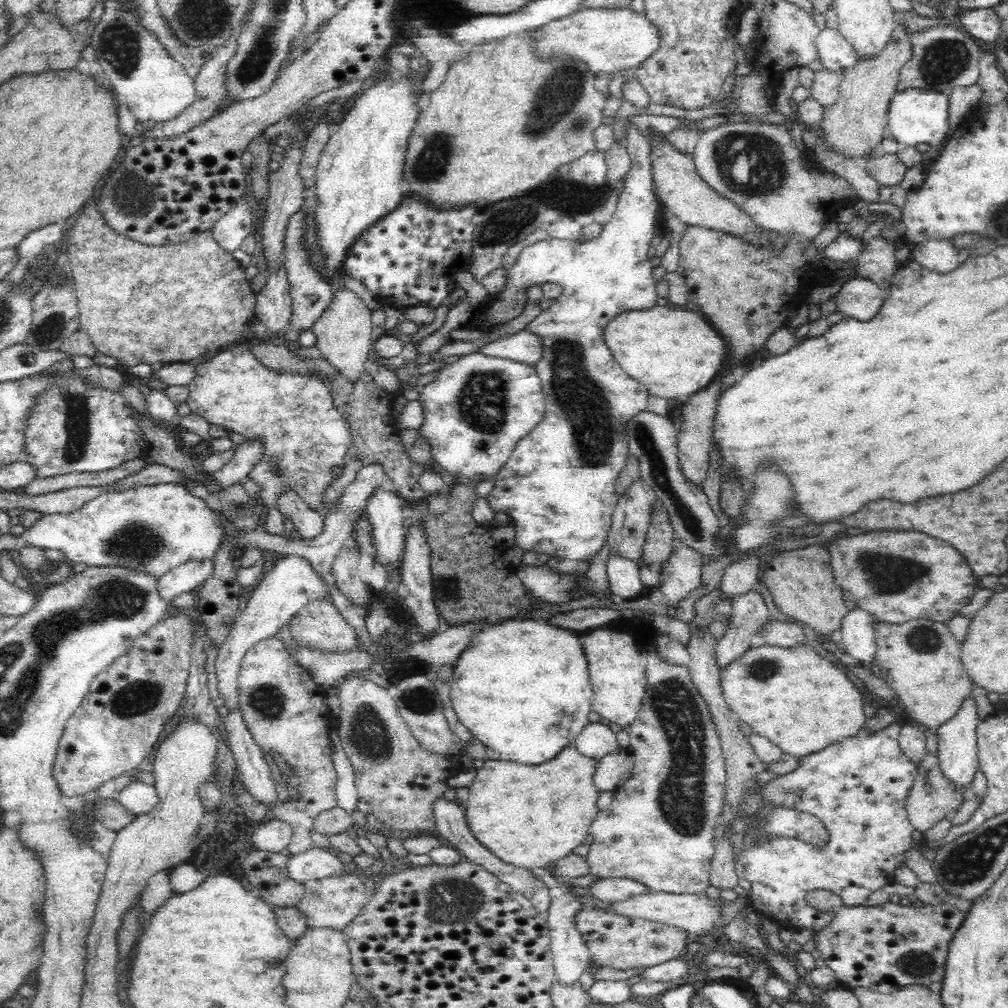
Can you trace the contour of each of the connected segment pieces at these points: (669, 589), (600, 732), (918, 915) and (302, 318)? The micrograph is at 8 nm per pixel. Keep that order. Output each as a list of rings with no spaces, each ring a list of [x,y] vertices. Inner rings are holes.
[[[673,539],[672,548],[669,564],[663,570],[665,577],[660,590],[664,596],[663,601],[676,606],[689,592],[701,585],[700,570],[704,565],[704,556],[678,539]]]
[[[600,722],[589,723],[576,737],[574,745],[584,756],[596,760],[619,747],[615,728],[604,726]]]
[[[814,890],[806,896],[806,903],[812,907],[834,911],[834,920],[820,933],[814,934],[816,950],[821,953],[826,966],[830,967],[836,979],[840,979],[845,988],[865,988],[880,994],[894,994],[909,985],[930,986],[942,982],[946,976],[946,960],[952,938],[963,926],[967,913],[954,905],[942,903],[938,906],[904,906],[890,901],[874,906],[841,906],[841,900],[826,890]]]
[[[300,210],[295,216],[290,218],[288,222],[288,228],[285,237],[284,257],[286,257],[286,271],[288,271],[288,284],[289,293],[291,296],[291,318],[288,321],[287,327],[277,335],[280,340],[280,344],[284,345],[289,351],[293,353],[293,356],[304,362],[304,360],[311,360],[306,358],[304,354],[300,354],[300,334],[308,328],[312,328],[312,325],[316,320],[320,319],[320,316],[325,312],[326,308],[332,304],[332,287],[328,281],[326,281],[314,265],[310,263],[310,254],[306,250],[304,245],[304,220],[306,213],[304,210]]]

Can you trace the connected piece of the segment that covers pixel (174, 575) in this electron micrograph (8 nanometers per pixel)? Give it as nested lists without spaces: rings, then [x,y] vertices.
[[[214,561],[188,562],[178,568],[172,568],[164,576],[155,580],[157,595],[167,606],[185,592],[196,592],[210,576],[214,574]]]

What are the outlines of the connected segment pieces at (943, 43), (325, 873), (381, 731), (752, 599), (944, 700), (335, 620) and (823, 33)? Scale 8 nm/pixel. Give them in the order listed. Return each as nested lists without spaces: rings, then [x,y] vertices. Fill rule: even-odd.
[[[953,20],[951,24],[934,26],[930,30],[910,34],[912,58],[900,68],[900,82],[896,93],[908,88],[922,88],[928,91],[950,94],[956,86],[972,86],[980,78],[979,62],[982,50],[974,38],[964,32]]]
[[[317,846],[291,855],[288,860],[290,877],[302,884],[310,879],[328,878],[344,870],[344,864],[334,854]]]
[[[356,671],[349,672],[347,677],[346,682],[339,687],[340,713],[333,717],[333,728],[352,766],[359,800],[366,802],[371,808],[371,813],[382,822],[386,822],[391,830],[410,835],[417,830],[434,829],[434,804],[436,800],[444,798],[444,794],[449,790],[446,780],[464,771],[460,759],[424,749],[407,728],[395,700],[391,697],[392,692],[376,685],[374,681],[358,678]]]
[[[758,588],[722,599],[731,604],[732,621],[714,647],[714,661],[721,673],[752,648],[750,640],[769,618],[764,596]]]
[[[914,619],[904,624],[878,622],[875,625],[878,645],[872,670],[885,680],[902,704],[903,714],[921,727],[936,731],[957,712],[962,700],[972,696],[973,683],[963,666],[961,644],[950,633],[947,623]]]
[[[328,595],[308,601],[289,620],[288,625],[294,641],[298,641],[309,648],[328,650],[329,652],[350,652],[350,650],[357,649],[358,639],[354,627],[338,612],[338,608],[334,606],[332,598]]]
[[[827,27],[820,30],[815,45],[817,58],[820,58],[823,68],[830,72],[843,74],[859,61],[858,51],[852,48],[839,30]]]

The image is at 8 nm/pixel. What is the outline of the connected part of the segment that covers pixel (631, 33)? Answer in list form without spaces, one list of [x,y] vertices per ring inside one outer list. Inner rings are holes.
[[[626,7],[584,8],[570,16],[552,20],[536,29],[534,51],[542,57],[566,53],[580,57],[594,72],[637,69],[660,48],[660,27],[654,25],[646,13]]]

